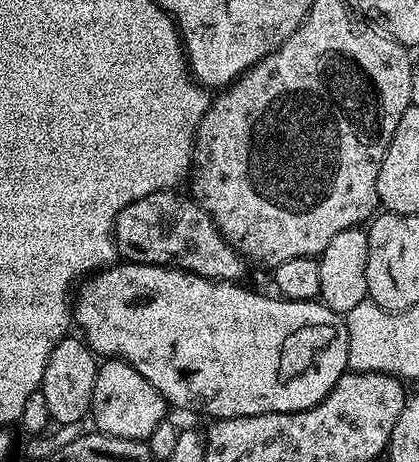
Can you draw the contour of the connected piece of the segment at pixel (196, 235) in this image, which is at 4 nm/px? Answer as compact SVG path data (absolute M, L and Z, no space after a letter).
M166 189L147 193L147 197L139 197L139 201L131 201L131 205L119 209L117 220L113 222L118 256L131 263L178 267L181 271L218 281L244 280L245 256L221 236L213 218L197 204L196 199L179 192Z

